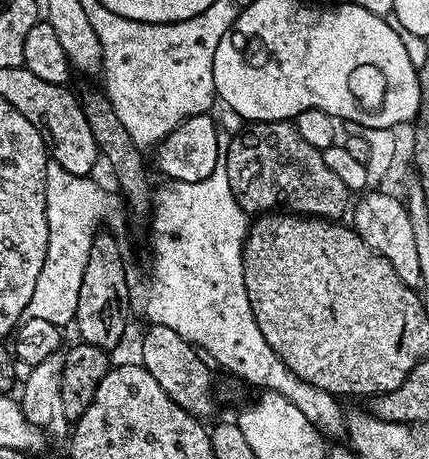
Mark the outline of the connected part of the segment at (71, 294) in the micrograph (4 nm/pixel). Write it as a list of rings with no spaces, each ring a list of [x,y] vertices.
[[[49,162],[46,169],[46,261],[42,265],[42,273],[38,273],[38,285],[34,285],[34,297],[30,297],[30,305],[26,305],[24,319],[50,321],[61,329],[75,320],[86,257],[90,257],[94,237],[101,230],[100,222],[116,211],[117,196],[99,187],[94,180],[86,175],[66,173],[62,165]]]

